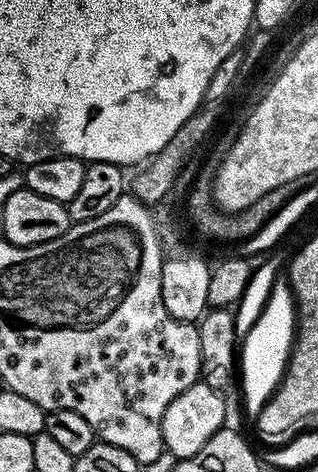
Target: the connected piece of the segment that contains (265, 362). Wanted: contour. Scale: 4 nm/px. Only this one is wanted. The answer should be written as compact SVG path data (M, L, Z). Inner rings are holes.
M280 276L272 282L272 291L256 318L256 323L248 330L248 335L243 335L242 349L238 354L238 378L244 381L244 402L242 410L245 415L255 416L262 412L262 408L268 402L269 396L276 391L276 385L284 374L284 368L288 364L288 356L292 352L292 339L296 336L296 299L292 297L292 288L288 284L287 277Z

